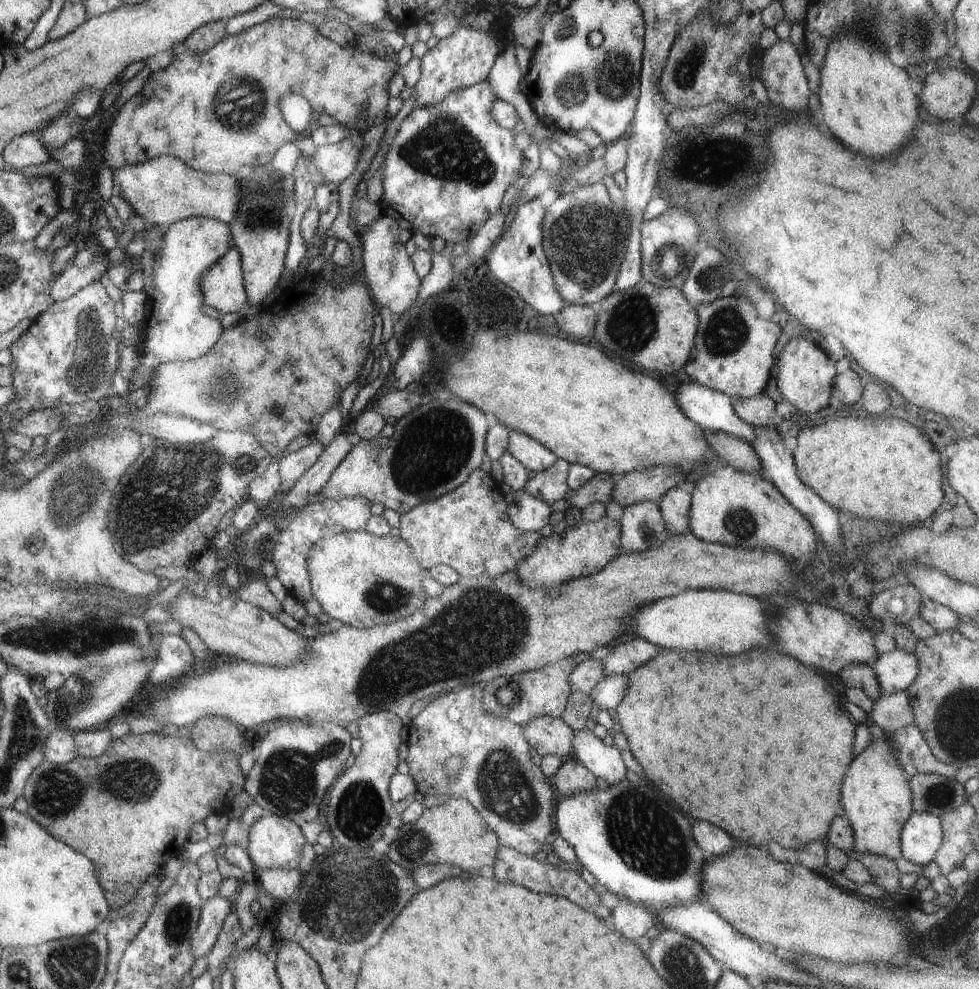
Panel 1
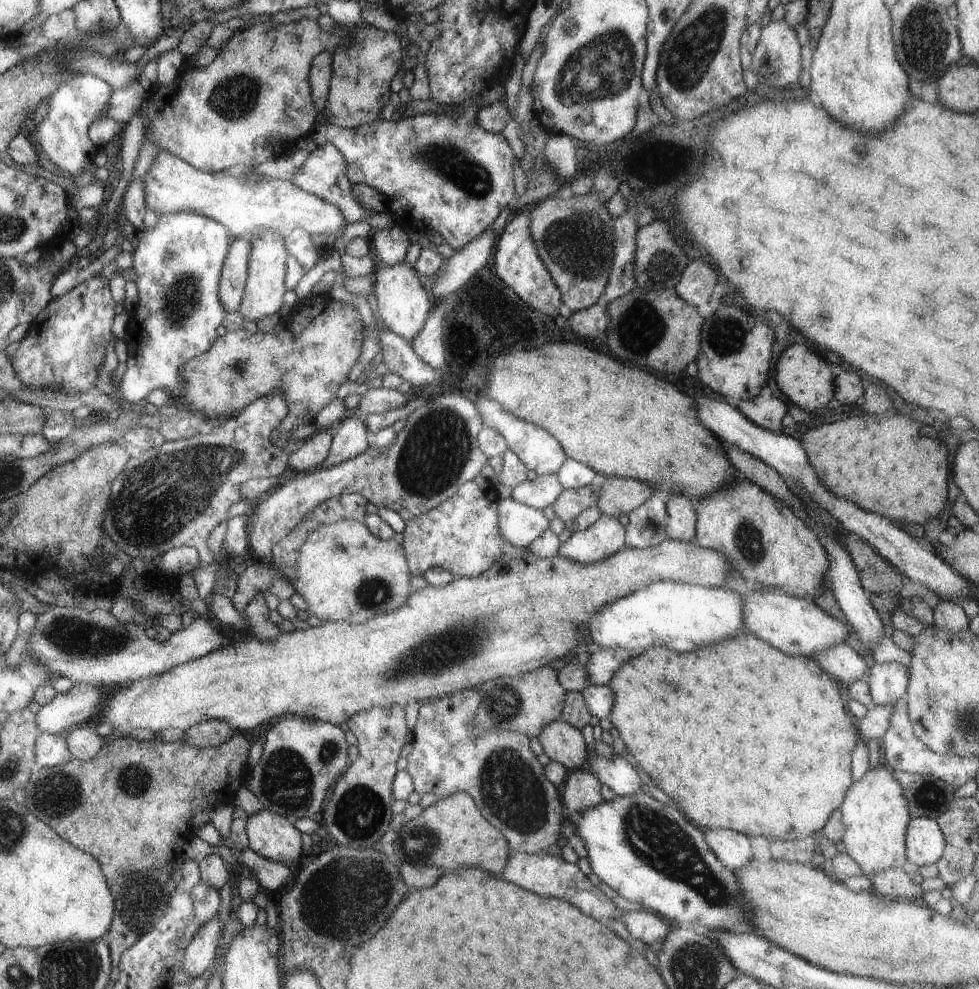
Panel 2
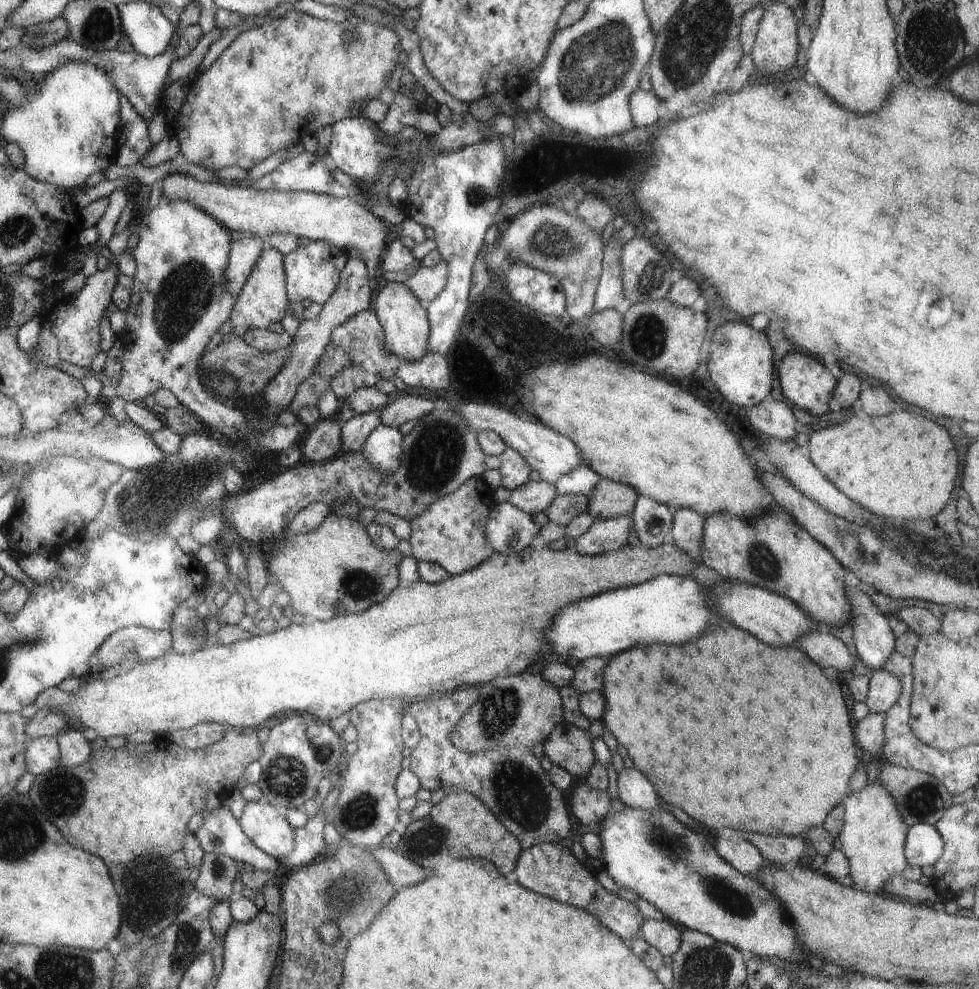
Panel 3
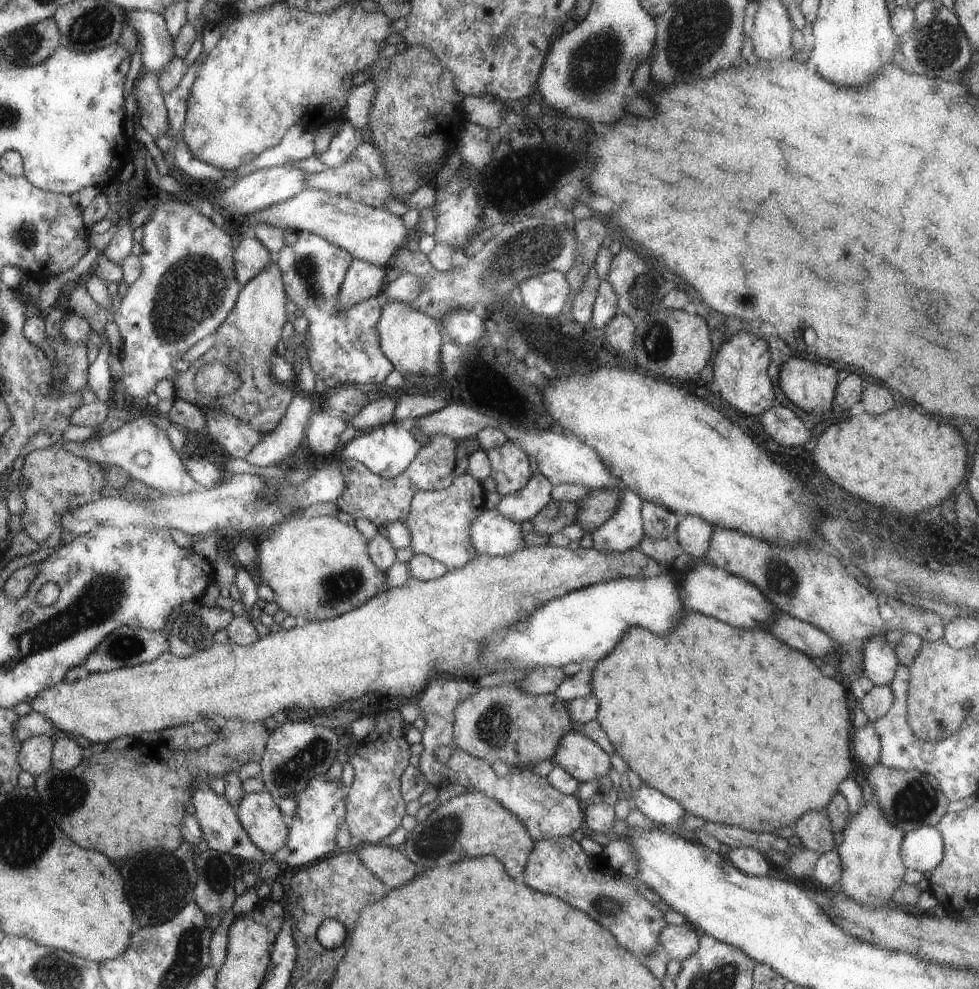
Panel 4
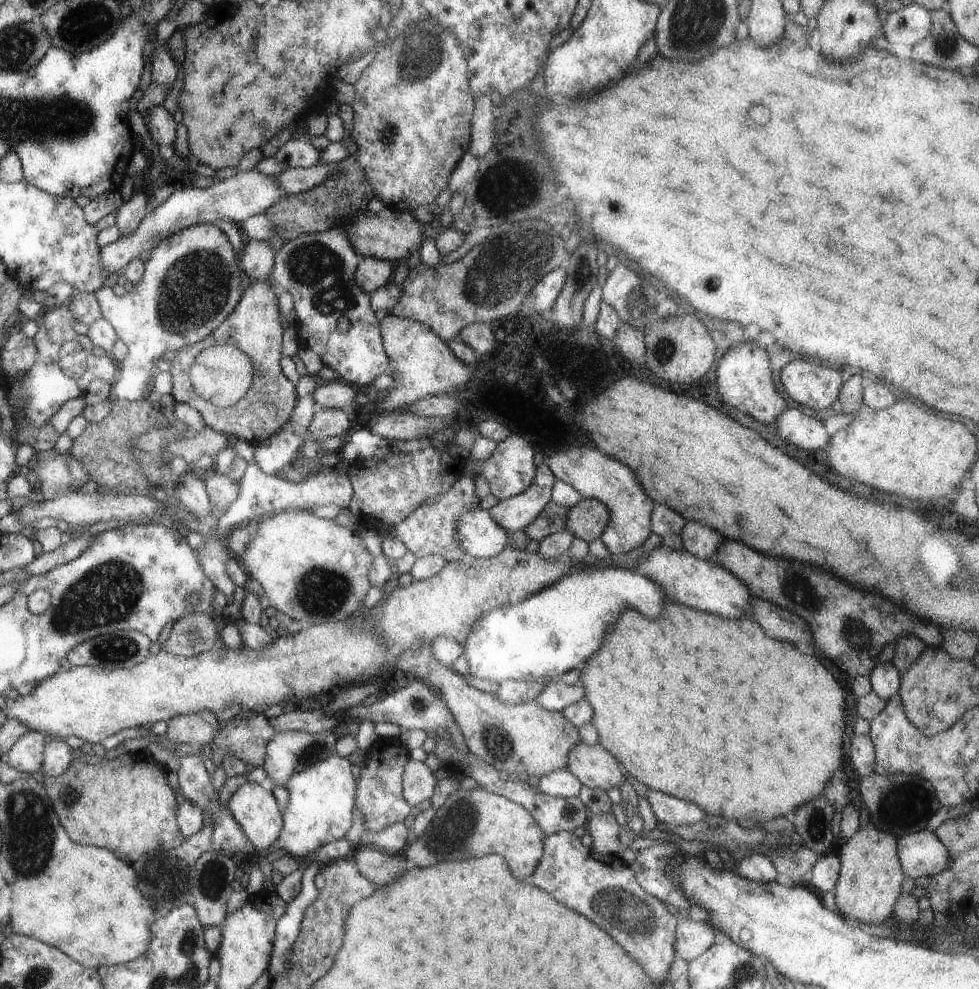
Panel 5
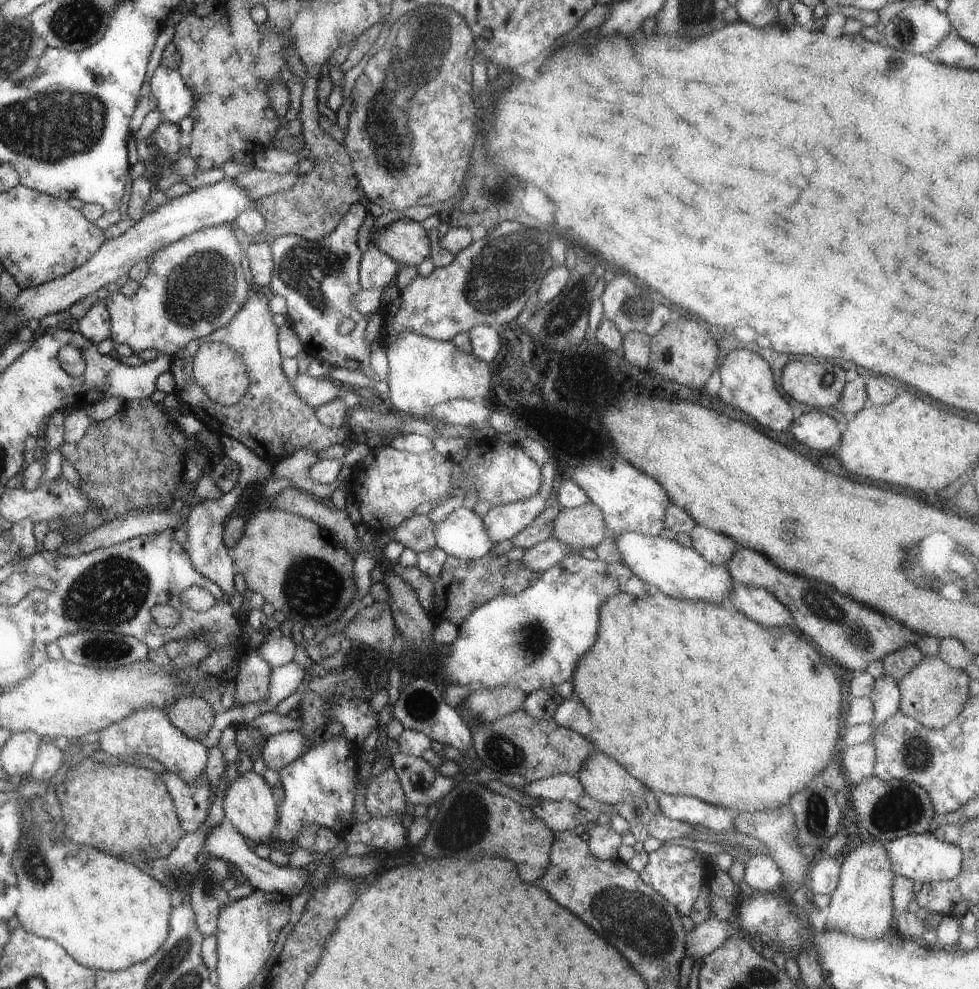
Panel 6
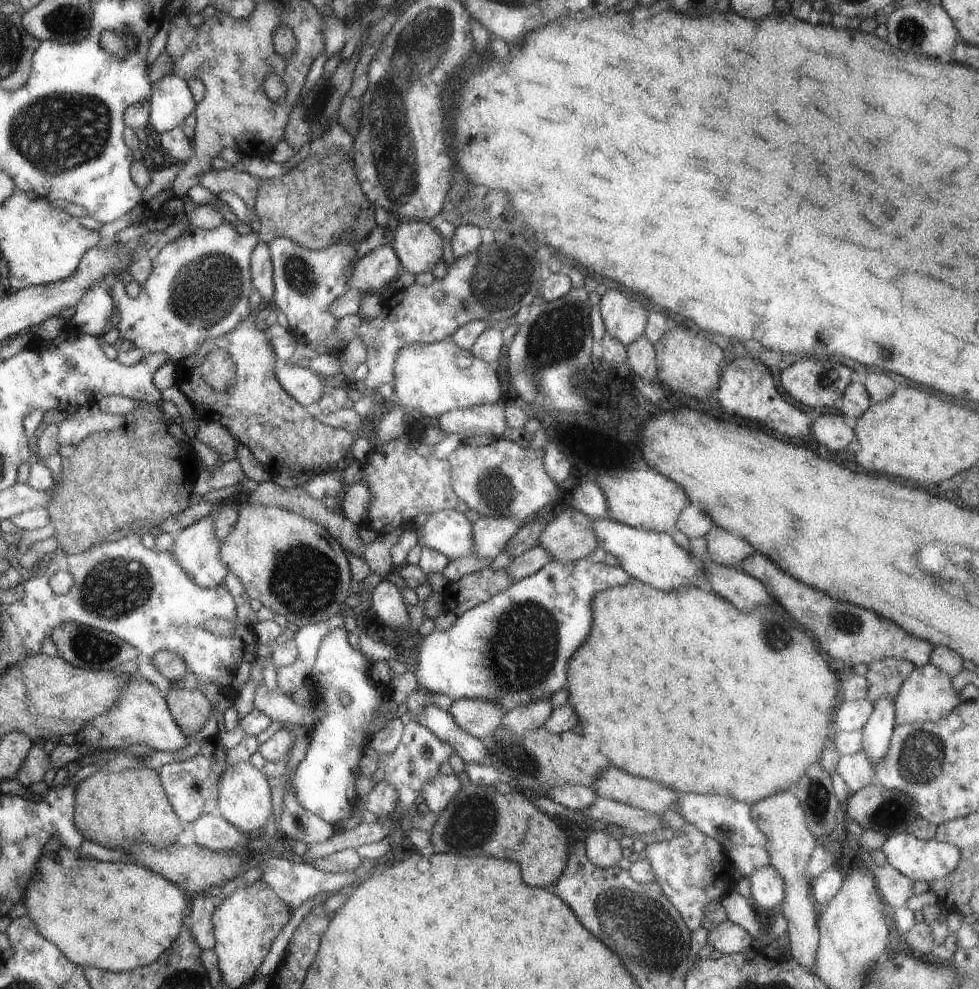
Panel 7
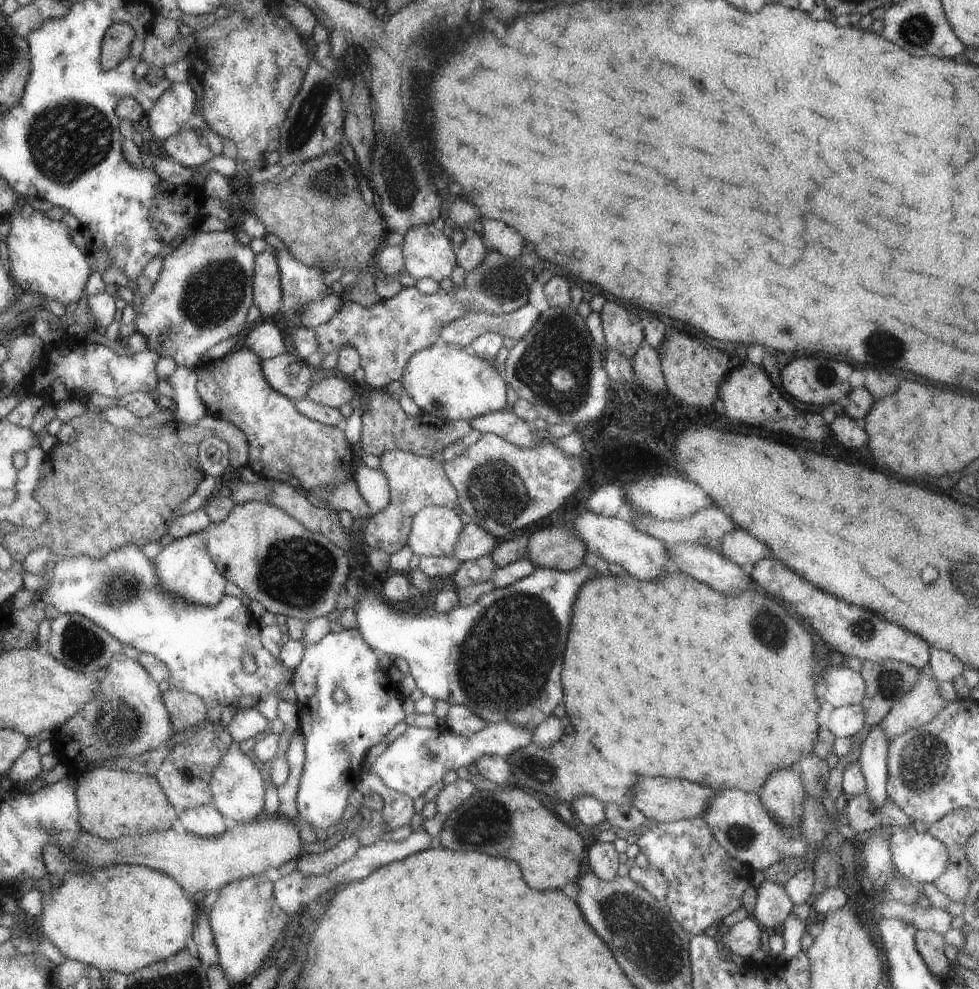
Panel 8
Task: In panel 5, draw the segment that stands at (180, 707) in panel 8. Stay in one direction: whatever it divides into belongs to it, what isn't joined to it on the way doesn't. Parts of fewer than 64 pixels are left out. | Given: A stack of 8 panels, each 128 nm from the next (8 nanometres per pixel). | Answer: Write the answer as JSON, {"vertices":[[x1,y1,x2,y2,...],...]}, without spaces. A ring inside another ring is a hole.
{"vertices":[[191,712,179,714,167,720,165,738,177,744,189,744,201,748,211,743,217,733,216,715,213,712]]}

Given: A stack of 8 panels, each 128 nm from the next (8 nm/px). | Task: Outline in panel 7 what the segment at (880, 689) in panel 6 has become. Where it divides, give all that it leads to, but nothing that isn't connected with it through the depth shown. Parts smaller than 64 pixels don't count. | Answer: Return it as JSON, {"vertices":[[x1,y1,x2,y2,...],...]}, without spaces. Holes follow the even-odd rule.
{"vertices":[[888,694,879,695,879,698,872,702,872,711,860,728,862,734,860,748,873,764,883,756,887,748,891,731,896,725,894,714,894,698]]}

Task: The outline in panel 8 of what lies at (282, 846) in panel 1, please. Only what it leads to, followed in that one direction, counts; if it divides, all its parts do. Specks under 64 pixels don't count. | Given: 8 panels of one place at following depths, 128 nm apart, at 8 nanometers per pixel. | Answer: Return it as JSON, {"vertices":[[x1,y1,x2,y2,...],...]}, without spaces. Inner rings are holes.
{"vertices":[[238,743,231,744,222,752,221,758,212,766,209,779,211,793,210,802,229,822,246,823,252,821,263,812,264,783,255,764,248,754,239,752]]}

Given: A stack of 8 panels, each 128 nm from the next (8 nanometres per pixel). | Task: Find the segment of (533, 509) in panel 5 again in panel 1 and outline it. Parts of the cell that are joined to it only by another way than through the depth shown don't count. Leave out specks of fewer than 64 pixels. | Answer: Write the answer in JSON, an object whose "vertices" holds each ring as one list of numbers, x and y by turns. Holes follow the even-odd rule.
{"vertices":[[555,460,551,466,536,472,533,478,528,478,521,491,550,505,565,498,569,492,566,485,569,465,566,460]]}

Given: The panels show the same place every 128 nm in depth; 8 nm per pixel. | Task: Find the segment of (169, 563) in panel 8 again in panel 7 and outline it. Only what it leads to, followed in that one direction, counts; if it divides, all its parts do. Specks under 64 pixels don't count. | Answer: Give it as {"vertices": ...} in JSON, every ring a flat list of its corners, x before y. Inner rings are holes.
{"vertices":[[220,504,212,505,209,514,202,516,198,521,192,522,189,526,179,531,173,544,170,546,172,557,179,563,179,566,193,579,193,582,200,587,214,587,223,584,225,575,230,570,219,558,220,542,214,535,213,515,219,512]]}

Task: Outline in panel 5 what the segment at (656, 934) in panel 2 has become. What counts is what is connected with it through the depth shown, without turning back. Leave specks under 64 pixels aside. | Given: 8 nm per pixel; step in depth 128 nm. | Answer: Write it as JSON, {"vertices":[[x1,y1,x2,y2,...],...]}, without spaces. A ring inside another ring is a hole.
{"vertices":[[680,918,674,930,673,950,677,959,689,962,703,954,713,940,715,930,703,921,689,921]]}

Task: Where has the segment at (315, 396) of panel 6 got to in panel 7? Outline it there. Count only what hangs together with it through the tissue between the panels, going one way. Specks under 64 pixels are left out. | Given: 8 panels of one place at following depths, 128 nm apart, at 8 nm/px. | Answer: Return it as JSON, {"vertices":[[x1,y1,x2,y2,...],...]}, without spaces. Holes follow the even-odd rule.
{"vertices":[[287,361,274,362,274,377,279,386,303,407,311,403,315,404,325,391,329,391,331,386,335,386,333,378,327,378,327,385,325,385,321,376,311,372,307,367]]}

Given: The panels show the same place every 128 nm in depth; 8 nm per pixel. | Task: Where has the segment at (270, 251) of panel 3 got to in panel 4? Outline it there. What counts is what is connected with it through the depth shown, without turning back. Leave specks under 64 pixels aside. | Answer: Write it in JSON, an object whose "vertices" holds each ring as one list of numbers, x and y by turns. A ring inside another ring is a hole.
{"vertices":[[272,259,270,263,267,263,267,266,263,267,263,270,260,270,239,289,234,305,227,313,225,320,214,330,216,336,214,344,199,358,191,362,187,370,176,372,176,375,172,378,176,394,175,397,179,397,181,400,197,405,201,410,205,407,224,410,225,412,232,414,232,417,239,419,244,425,250,426,254,431,265,434,270,430,273,430,273,427,279,422,279,420,281,420,287,405,291,402,295,393,294,383,283,381,278,382,270,376,268,363,271,354,275,353,274,350,276,349,280,330,282,329,283,324,285,324,285,321,290,319,285,314,285,309,283,308,285,300,286,294,281,280,281,273,279,272,278,266],[232,348,236,348,240,354,240,357,236,362,231,362,232,370,233,366,237,366,236,370,239,371,239,384,229,392,229,394,218,396,217,398,211,398,209,395,204,395,203,393,195,390,193,377,195,376,196,370,201,365,205,364,205,362,209,362,209,360,217,360,221,362,227,361,228,352]]}

